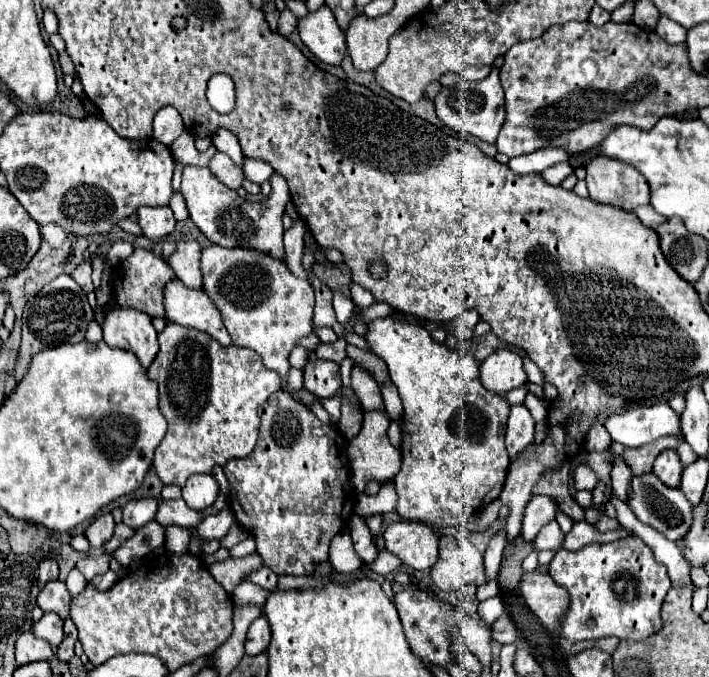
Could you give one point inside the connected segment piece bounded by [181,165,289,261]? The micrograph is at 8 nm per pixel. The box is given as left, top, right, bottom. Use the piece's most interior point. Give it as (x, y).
(224, 218)

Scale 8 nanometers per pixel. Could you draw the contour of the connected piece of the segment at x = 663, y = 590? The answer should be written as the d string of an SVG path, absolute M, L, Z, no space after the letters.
M637 537L617 539L611 543L591 543L579 551L559 549L549 565L549 575L553 577L553 581L557 581L557 585L567 589L567 593L571 597L569 611L563 617L565 619L563 635L567 641L605 639L605 637L643 641L661 629L659 609L671 587L671 581L669 581L667 569L663 565L655 563L651 549Z

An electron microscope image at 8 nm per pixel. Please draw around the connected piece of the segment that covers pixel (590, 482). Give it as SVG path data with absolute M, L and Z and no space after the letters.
M577 469L575 471L575 487L581 489L593 489L597 485L597 475L591 469Z

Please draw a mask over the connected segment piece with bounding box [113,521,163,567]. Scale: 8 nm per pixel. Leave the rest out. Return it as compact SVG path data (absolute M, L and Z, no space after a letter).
M157 521L147 523L145 527L137 529L131 539L127 539L115 553L113 557L123 565L129 567L135 559L145 557L151 553L155 547L163 545L163 527Z

